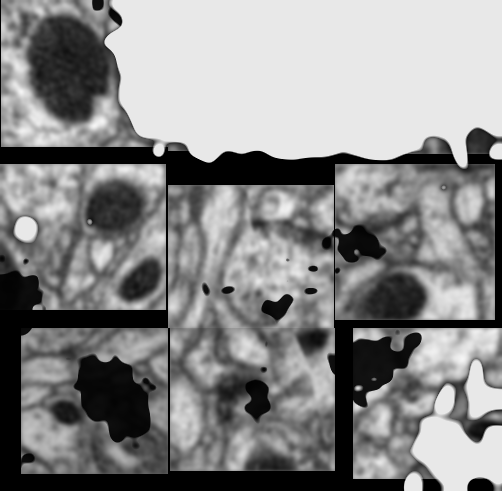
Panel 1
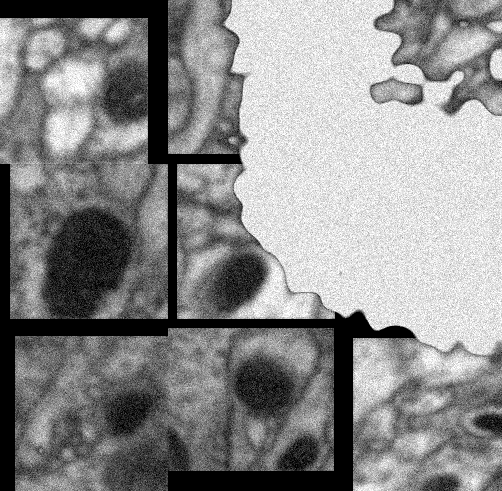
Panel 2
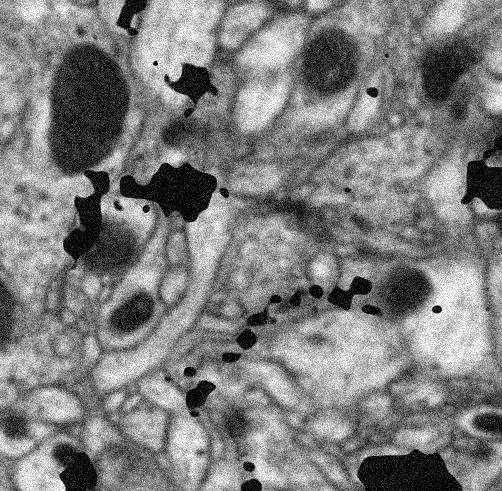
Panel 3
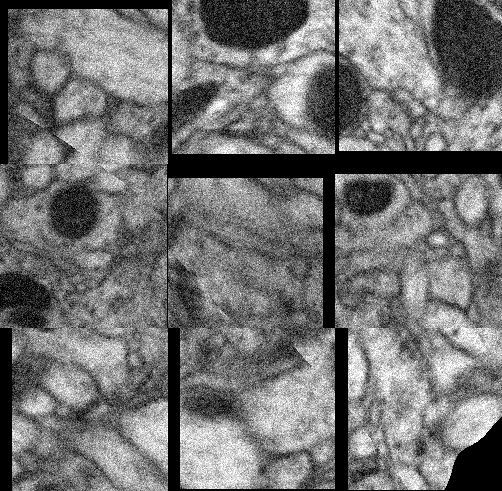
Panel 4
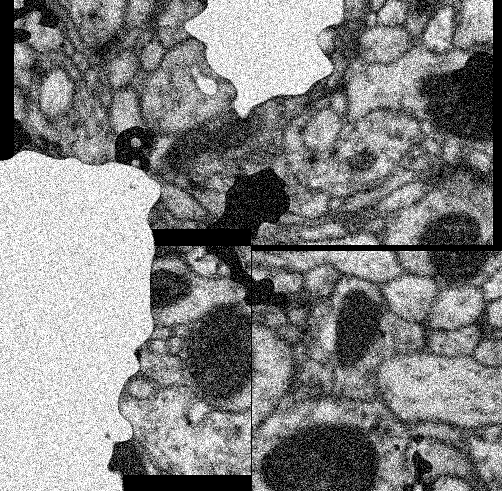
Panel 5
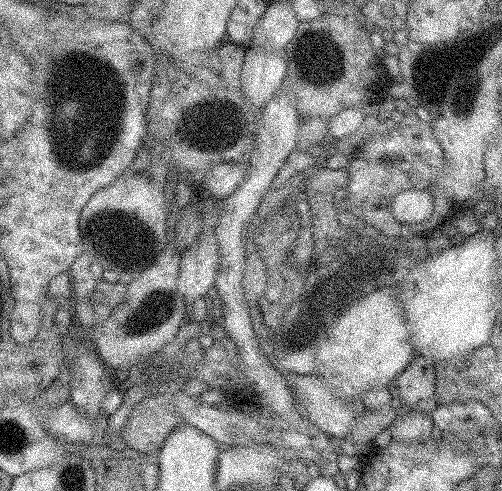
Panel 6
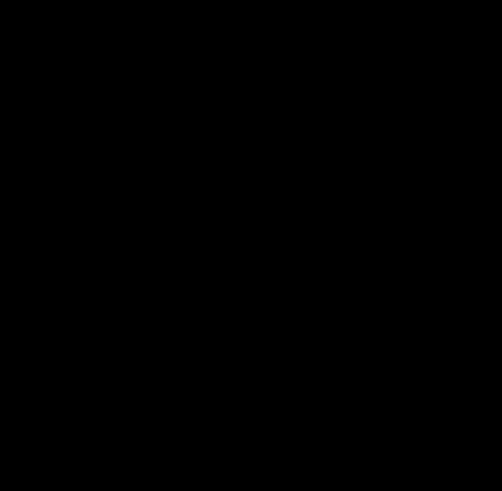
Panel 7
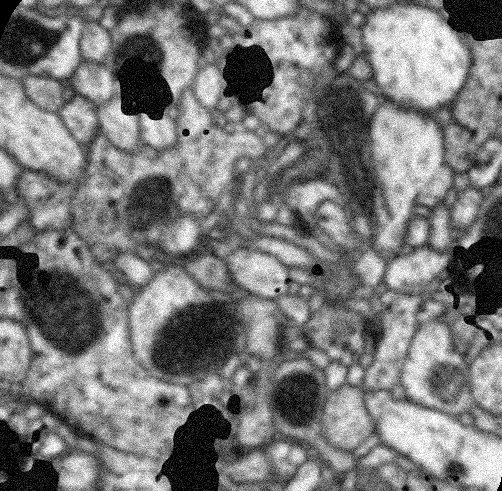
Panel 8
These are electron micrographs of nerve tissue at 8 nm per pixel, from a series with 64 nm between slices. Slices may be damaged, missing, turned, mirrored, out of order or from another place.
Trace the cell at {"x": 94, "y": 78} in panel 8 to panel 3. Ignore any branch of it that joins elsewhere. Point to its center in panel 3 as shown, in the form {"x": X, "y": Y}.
{"x": 272, "y": 48}

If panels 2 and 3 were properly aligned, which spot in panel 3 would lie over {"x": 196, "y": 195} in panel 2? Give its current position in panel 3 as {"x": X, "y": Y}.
{"x": 343, "y": 210}

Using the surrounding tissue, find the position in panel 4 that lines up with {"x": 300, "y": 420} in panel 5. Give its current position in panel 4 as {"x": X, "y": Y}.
{"x": 262, "y": 55}

